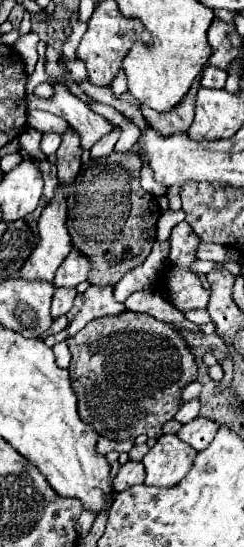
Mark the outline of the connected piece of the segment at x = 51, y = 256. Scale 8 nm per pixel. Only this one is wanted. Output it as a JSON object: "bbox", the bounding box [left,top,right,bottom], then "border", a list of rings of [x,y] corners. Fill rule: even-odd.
{"bbox":[21,184,73,282],"border":[[[59,184],[53,200],[43,208],[39,216],[37,222],[39,242],[33,248],[29,260],[25,260],[25,266],[21,268],[23,280],[47,280],[47,282],[53,280],[55,270],[61,266],[61,262],[69,256],[73,248],[65,222],[67,222],[65,192],[63,186]]]}

